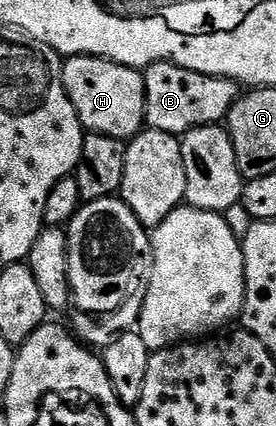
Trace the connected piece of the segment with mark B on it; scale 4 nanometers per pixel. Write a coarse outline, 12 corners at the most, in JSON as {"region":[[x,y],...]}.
{"region":[[175,63],[144,71],[145,126],[181,137],[221,124],[232,79]]}

